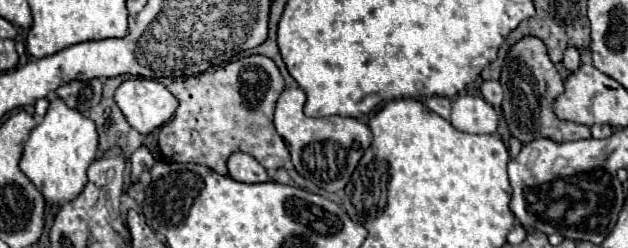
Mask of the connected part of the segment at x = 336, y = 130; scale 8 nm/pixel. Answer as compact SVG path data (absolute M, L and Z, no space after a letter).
M299 87L285 89L277 101L275 129L285 141L297 173L309 179L315 187L325 189L329 193L337 193L345 189L345 185L349 183L359 159L363 157L365 149L371 145L373 135L365 123L351 117L311 119L303 113L303 105L305 105L305 93Z

